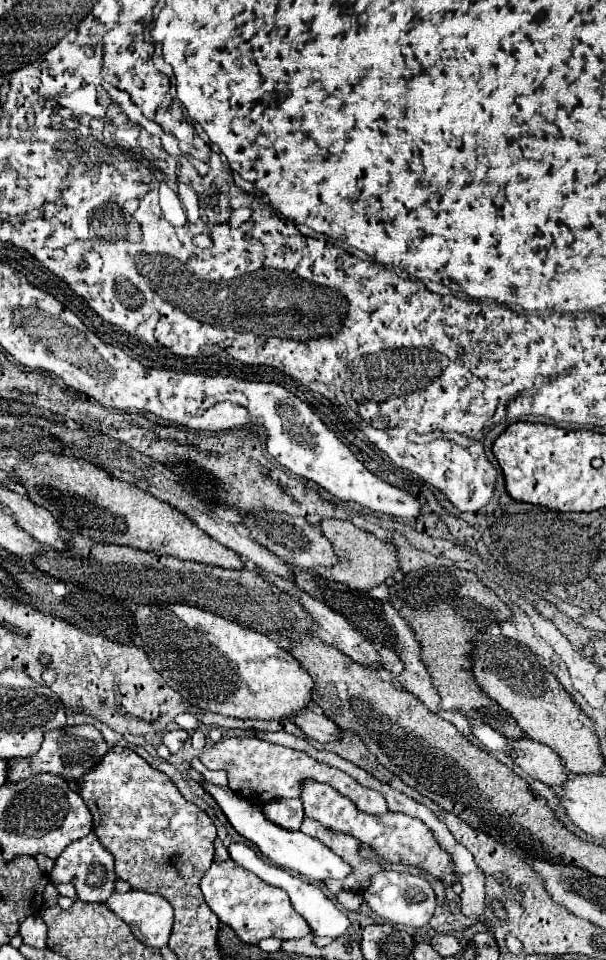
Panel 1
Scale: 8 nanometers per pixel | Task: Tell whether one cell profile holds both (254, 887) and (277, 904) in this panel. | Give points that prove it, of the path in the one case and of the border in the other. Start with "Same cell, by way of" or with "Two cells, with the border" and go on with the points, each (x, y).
Same cell, by way of (265, 895)

